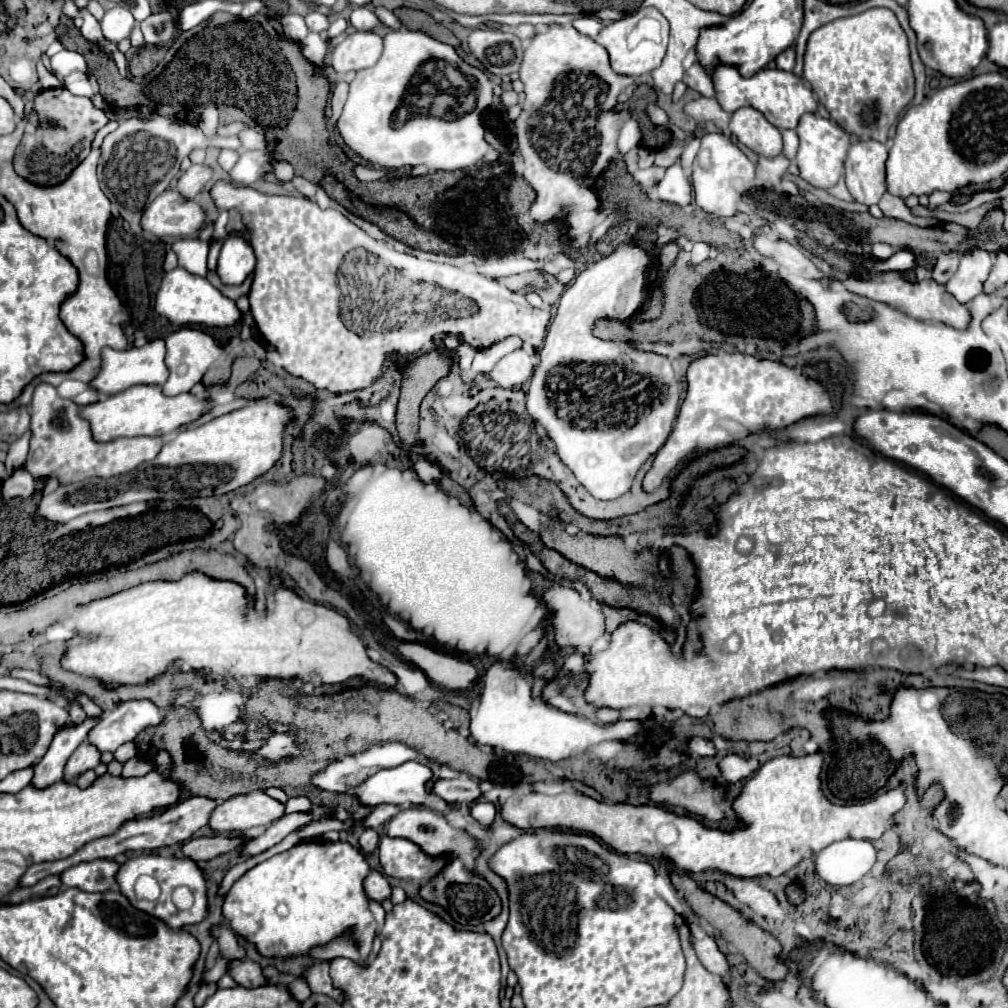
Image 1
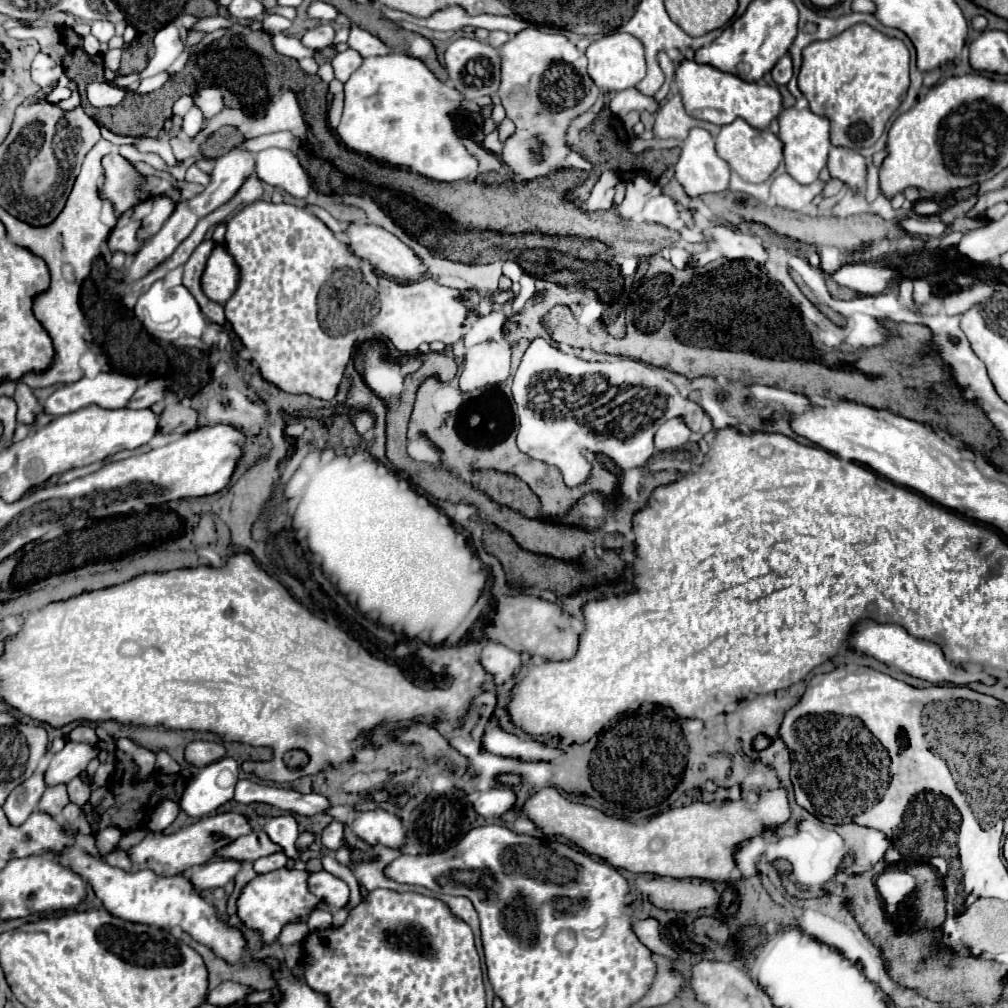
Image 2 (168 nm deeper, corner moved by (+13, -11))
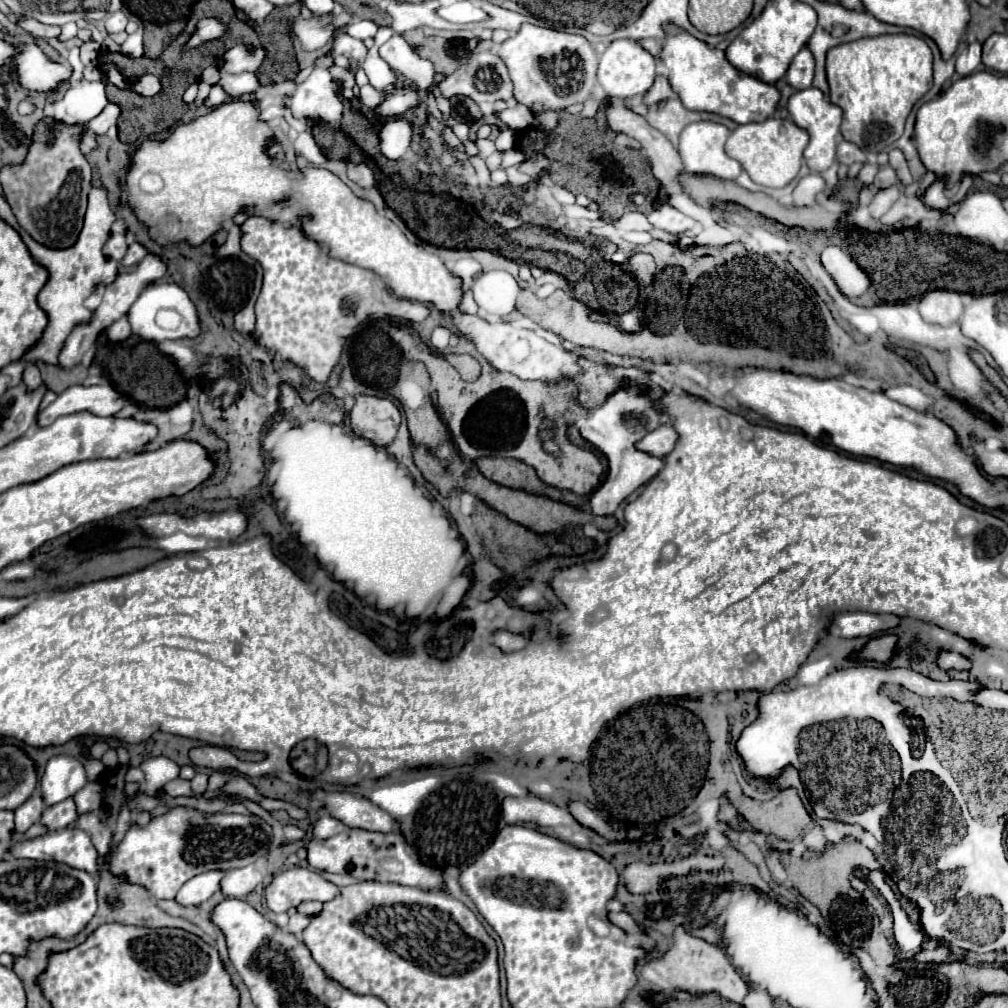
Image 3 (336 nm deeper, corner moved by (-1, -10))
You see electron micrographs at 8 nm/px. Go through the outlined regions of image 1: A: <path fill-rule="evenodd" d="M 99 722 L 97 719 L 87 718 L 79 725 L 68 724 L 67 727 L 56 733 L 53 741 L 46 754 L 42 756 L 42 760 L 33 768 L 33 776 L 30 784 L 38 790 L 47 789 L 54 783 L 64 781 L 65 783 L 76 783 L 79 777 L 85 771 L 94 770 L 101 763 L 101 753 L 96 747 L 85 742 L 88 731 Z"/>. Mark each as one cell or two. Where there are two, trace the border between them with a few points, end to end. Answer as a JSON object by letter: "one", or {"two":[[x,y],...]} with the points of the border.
{"A":{"two":[[84,742],[67,758],[61,779]]}}

